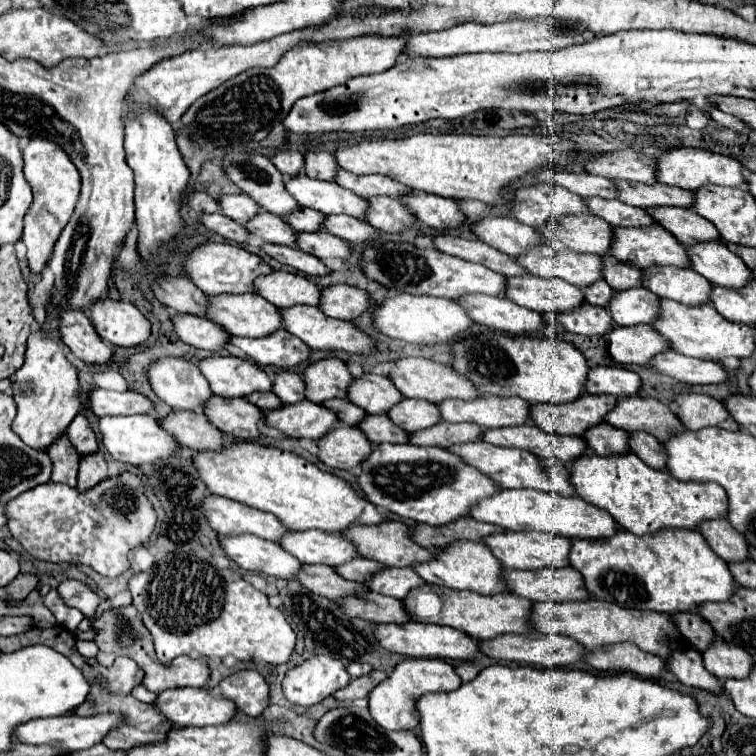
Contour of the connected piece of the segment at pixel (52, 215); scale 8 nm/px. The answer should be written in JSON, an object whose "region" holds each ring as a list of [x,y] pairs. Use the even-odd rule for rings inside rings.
{"region":[[[32,139],[24,153],[24,175],[32,187],[34,201],[24,217],[24,235],[22,241],[28,247],[28,267],[32,275],[40,275],[42,269],[48,265],[54,245],[66,227],[66,221],[74,213],[74,205],[80,197],[80,173],[70,157],[48,139]]]}

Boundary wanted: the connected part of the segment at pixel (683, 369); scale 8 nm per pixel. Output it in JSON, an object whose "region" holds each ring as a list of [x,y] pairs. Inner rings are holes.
{"region":[[[674,351],[660,353],[658,357],[654,357],[650,367],[688,385],[710,385],[710,383],[724,383],[730,379],[730,373],[726,371],[724,365],[716,361],[686,357]]]}

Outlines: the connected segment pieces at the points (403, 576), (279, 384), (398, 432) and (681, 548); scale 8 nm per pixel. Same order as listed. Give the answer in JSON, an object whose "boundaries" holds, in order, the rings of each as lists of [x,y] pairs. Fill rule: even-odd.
{"boundaries":[[[[386,567],[384,571],[380,571],[378,575],[374,575],[370,581],[366,581],[366,585],[370,585],[372,591],[382,593],[382,595],[390,595],[396,599],[404,599],[406,593],[410,593],[410,589],[418,589],[424,587],[426,581],[416,577],[416,571],[412,567]]],[[[280,371],[274,377],[274,393],[286,403],[300,403],[306,399],[306,383],[298,373]]],[[[368,415],[358,425],[370,441],[376,443],[410,443],[410,433],[394,425],[388,415]]],[[[662,529],[652,537],[620,531],[608,539],[572,539],[570,565],[584,577],[594,599],[626,609],[650,609],[660,613],[690,613],[706,601],[730,601],[738,583],[728,563],[722,561],[698,531]]]]}

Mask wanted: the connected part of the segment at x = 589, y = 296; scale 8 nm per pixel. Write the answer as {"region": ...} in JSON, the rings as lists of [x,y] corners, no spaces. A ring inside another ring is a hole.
{"region":[[[596,281],[594,285],[590,285],[590,289],[584,291],[586,295],[586,303],[590,305],[598,305],[598,307],[608,307],[610,297],[614,297],[614,289],[610,289],[610,285],[606,285],[606,281]]]}

